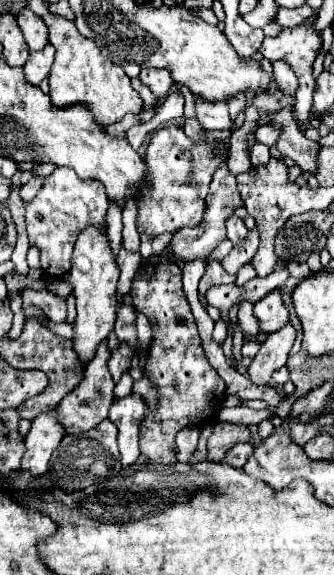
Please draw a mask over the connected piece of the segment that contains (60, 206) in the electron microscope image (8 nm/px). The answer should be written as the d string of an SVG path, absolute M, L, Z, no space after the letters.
M56 168L46 180L32 202L24 202L26 230L30 246L40 250L42 266L62 266L62 272L70 270L70 256L74 250L76 236L90 224L104 224L108 210L108 196L100 182L84 182L76 172L68 168Z

